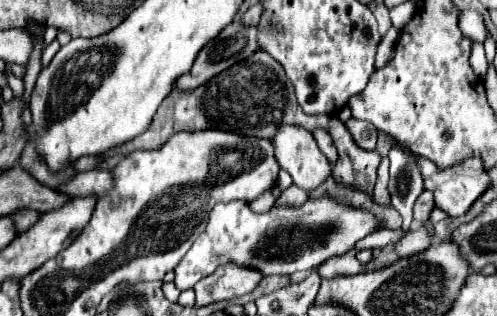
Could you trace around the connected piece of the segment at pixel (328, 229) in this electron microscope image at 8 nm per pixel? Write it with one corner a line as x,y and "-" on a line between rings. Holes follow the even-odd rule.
308,199
300,209
294,211
294,207
274,207
268,213
252,213
248,209
248,203
232,201
232,203
218,203
208,219
208,227
204,233
196,239
192,249
184,255
176,271
176,287
180,291
192,289
200,279
208,277
212,271
216,271
218,265
224,265
228,261
236,261
240,265
258,267
264,275
274,273
294,273
302,269
314,269
320,263
324,263
328,257
346,253
354,247
354,243
368,233
376,231
378,223
376,219
362,209
348,209
344,205
338,205
332,199
-
298,229
300,233
306,233
310,239
306,243
298,245
298,251
294,249
280,249
276,245
276,237
282,231
292,233

